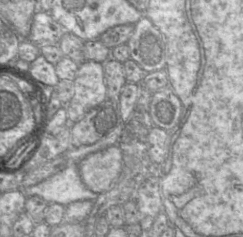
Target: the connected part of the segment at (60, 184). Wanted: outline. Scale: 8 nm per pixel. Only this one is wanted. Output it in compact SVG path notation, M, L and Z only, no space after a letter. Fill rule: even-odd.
M123 124L94 144L70 148L65 154L66 166L63 170L46 180L28 187L21 188L26 197L38 196L48 204L56 203L67 206L73 202L89 200L95 201L98 194L90 191L82 182L78 164L86 156L117 145L123 132Z

